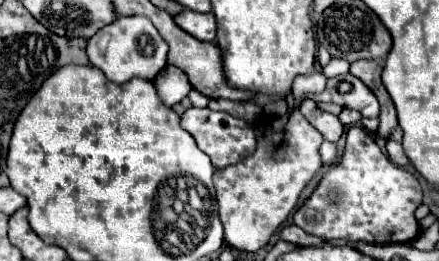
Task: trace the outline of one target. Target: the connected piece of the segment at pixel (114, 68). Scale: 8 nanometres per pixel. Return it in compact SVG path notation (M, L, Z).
M118 17L114 23L102 27L88 39L88 59L94 67L102 69L112 83L126 83L132 77L152 81L162 67L166 67L168 45L160 37L158 29L146 17Z

